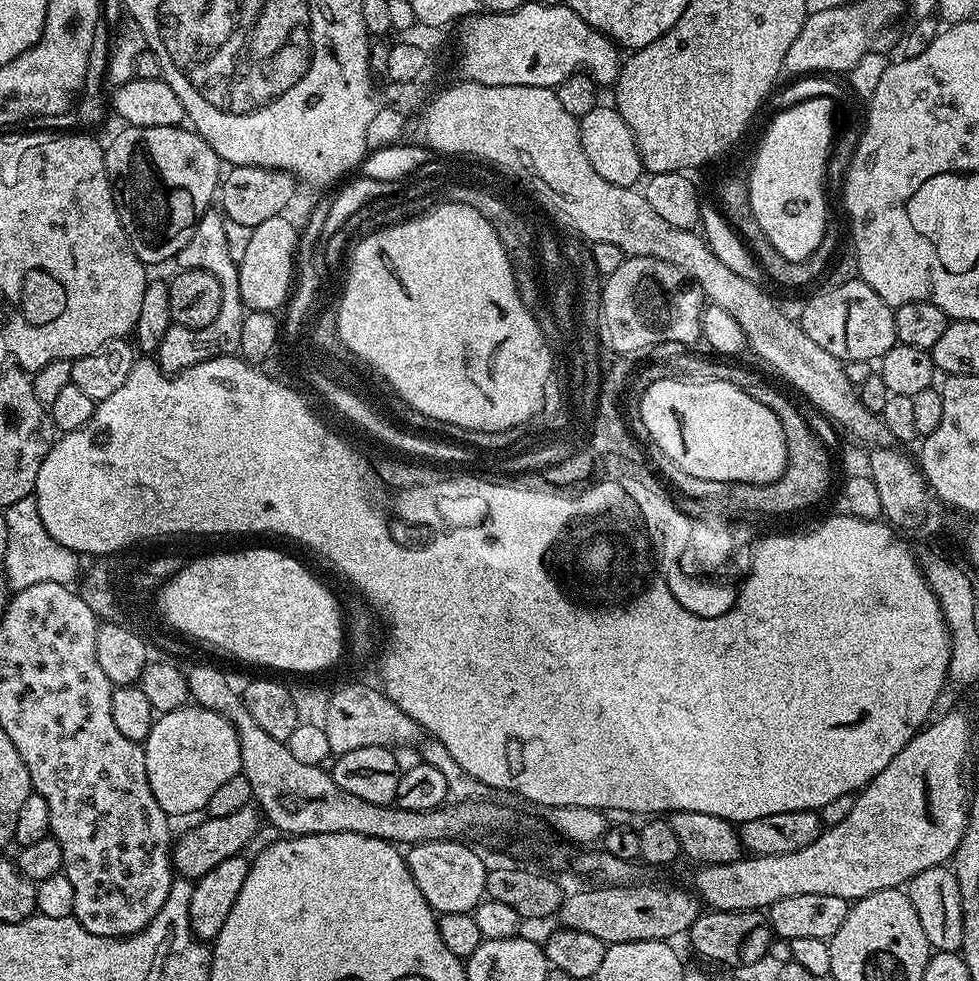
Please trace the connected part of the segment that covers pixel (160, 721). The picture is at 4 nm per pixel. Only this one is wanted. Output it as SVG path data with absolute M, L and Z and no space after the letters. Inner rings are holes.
M183 706L159 713L153 719L152 729L142 747L150 790L154 790L158 806L162 806L170 818L188 816L191 812L203 813L218 786L241 775L236 728L225 716L209 708Z

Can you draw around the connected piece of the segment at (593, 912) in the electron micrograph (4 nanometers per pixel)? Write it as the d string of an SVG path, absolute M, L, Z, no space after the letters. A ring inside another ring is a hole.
M640 884L631 886L588 886L585 892L569 891L564 897L558 913L558 920L563 927L570 930L582 930L585 934L594 934L602 938L606 945L622 942L642 942L643 940L671 941L671 936L683 937L702 911L701 901L695 891L684 888L667 888L664 884Z

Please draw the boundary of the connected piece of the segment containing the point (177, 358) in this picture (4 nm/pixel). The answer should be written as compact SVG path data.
M219 211L203 212L200 220L196 223L196 229L190 242L186 242L186 246L182 246L182 250L178 250L178 254L174 257L177 269L197 268L206 270L210 274L214 274L214 278L218 278L218 286L222 286L222 310L218 310L218 318L214 318L214 322L210 322L210 326L201 328L173 326L166 330L162 342L155 351L160 370L165 374L175 374L190 366L198 366L198 362L206 362L215 356L230 356L240 351L242 322L246 315L246 309L242 302L242 294L238 290L240 266L230 258L225 221L225 217Z

